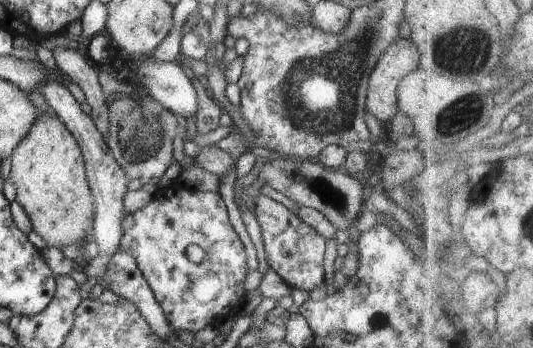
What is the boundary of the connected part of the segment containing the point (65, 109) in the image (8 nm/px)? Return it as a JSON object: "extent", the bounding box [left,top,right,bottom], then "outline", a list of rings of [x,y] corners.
{"extent":[37,80,130,279],"outline":[[[46,80],[44,84],[40,84],[37,88],[46,98],[46,102],[53,107],[58,118],[65,124],[69,133],[80,145],[84,164],[86,165],[86,178],[92,193],[95,204],[93,235],[91,240],[95,240],[99,252],[92,260],[87,260],[83,264],[76,264],[73,268],[69,259],[59,261],[59,276],[71,275],[71,270],[75,269],[85,273],[86,276],[96,276],[101,279],[105,272],[108,272],[108,261],[110,257],[118,251],[120,239],[123,235],[123,196],[127,193],[127,183],[130,179],[122,170],[114,155],[110,153],[110,147],[106,145],[106,141],[102,133],[96,128],[93,118],[86,115],[80,107],[80,104],[73,98],[67,87],[61,82],[49,82]]]}

